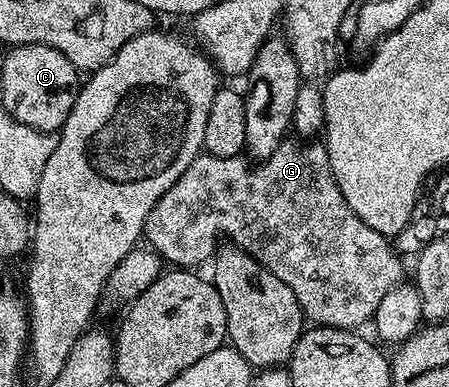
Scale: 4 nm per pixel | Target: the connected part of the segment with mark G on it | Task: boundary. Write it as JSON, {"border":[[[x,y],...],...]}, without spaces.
{"border":[[[286,138],[271,158],[254,164],[244,155],[215,158],[202,154],[195,157],[171,190],[155,202],[151,214],[147,214],[143,240],[162,261],[169,263],[170,260],[173,263],[170,265],[181,270],[193,270],[204,260],[205,263],[212,261],[220,236],[226,236],[232,247],[242,248],[248,256],[259,261],[279,278],[279,282],[287,282],[287,286],[295,290],[306,321],[322,328],[357,330],[360,324],[368,325],[387,290],[403,280],[401,260],[393,253],[389,245],[392,243],[383,234],[371,230],[371,226],[347,206],[343,190],[339,190],[339,182],[335,182],[331,158],[321,142]]]}

